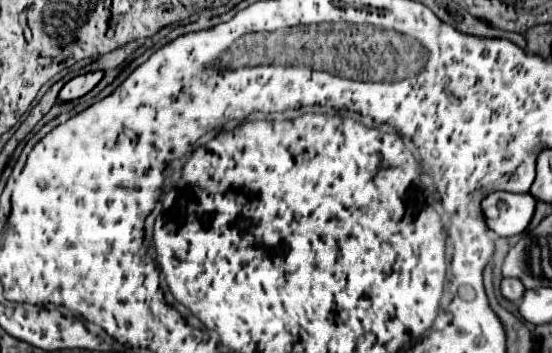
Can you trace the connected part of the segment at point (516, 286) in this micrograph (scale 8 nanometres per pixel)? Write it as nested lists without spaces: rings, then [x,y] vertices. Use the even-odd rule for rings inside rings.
[[[504,278],[502,280],[502,284],[500,284],[500,292],[502,292],[502,296],[506,298],[506,300],[510,300],[510,302],[520,302],[520,298],[524,296],[524,286],[522,286],[522,282],[520,280],[516,280],[516,278]]]

